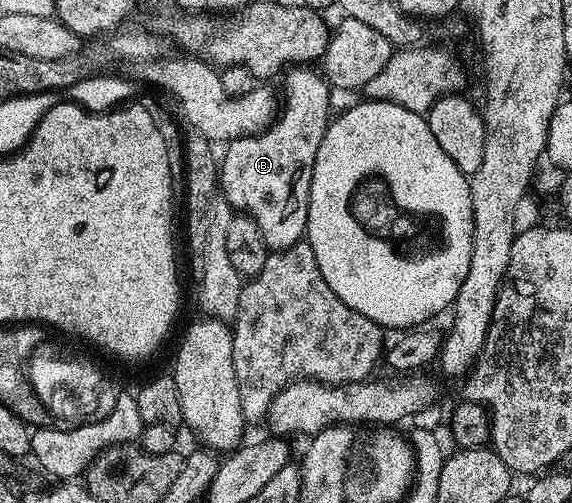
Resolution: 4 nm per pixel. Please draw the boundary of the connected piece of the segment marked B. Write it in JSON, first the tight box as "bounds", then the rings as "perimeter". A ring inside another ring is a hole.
{"bounds":[219,66,331,250],"perimeter":[[[294,66],[284,73],[285,92],[283,88],[283,103],[279,108],[279,115],[273,121],[270,128],[264,132],[258,132],[255,136],[244,136],[238,140],[228,141],[229,148],[219,160],[219,190],[223,198],[228,201],[230,208],[241,214],[248,214],[251,219],[256,221],[257,225],[263,230],[263,238],[267,242],[267,246],[271,250],[280,250],[289,248],[292,244],[302,243],[305,236],[305,227],[307,226],[307,218],[309,217],[309,187],[311,186],[311,178],[313,177],[313,167],[315,166],[315,158],[319,150],[319,142],[323,142],[323,134],[329,129],[329,121],[331,119],[331,111],[329,112],[329,92],[331,93],[331,85],[324,75],[316,67],[313,66]]]}

